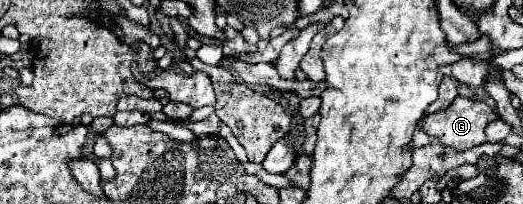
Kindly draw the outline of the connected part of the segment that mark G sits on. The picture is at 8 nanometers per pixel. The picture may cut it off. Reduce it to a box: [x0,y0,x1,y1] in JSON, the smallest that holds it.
[422,95,498,149]

